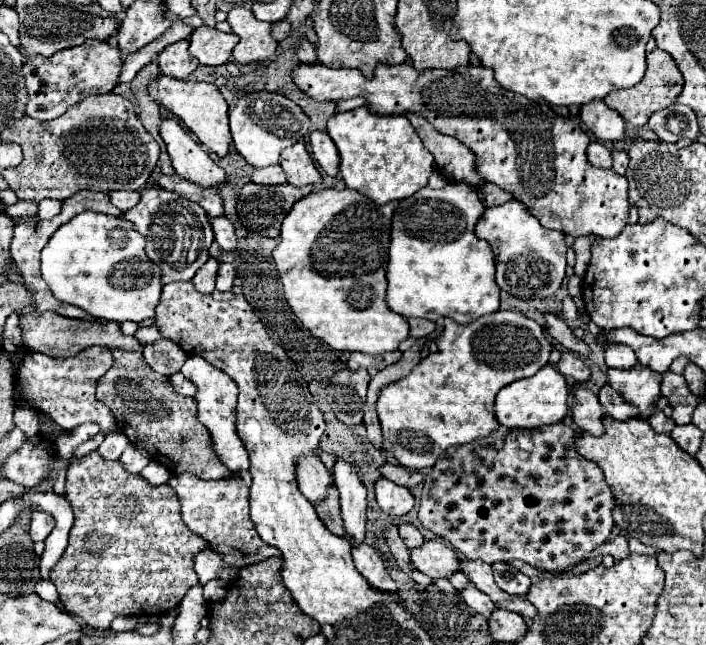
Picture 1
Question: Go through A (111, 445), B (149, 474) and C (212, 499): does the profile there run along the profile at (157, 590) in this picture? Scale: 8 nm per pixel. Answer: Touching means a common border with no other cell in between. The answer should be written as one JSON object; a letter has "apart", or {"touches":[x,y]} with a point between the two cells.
{"A":{"touches":[104,458]},"B":{"touches":[150,483]},"C":{"touches":[183,520]}}

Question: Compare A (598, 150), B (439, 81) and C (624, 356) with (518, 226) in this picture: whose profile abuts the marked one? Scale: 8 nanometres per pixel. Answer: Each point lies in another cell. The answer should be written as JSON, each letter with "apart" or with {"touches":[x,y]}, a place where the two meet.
{"A":"apart","B":{"touches":[537,218]},"C":"apart"}

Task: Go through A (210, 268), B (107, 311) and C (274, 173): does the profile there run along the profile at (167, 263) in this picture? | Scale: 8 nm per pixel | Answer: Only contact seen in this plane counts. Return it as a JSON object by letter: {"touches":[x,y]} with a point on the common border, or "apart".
{"A":{"touches":[198,269]},"B":{"touches":[144,247]},"C":"apart"}

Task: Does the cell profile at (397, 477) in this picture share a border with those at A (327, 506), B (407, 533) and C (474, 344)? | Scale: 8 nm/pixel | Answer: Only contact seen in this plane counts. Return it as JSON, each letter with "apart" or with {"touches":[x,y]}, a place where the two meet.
{"A":"apart","B":"apart","C":{"touches":[408,468]}}

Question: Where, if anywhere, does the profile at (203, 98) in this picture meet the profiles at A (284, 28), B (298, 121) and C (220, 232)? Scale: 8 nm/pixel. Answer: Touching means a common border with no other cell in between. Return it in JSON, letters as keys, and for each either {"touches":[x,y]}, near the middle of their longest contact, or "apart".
{"A":"apart","B":{"touches":[229,128]},"C":"apart"}

